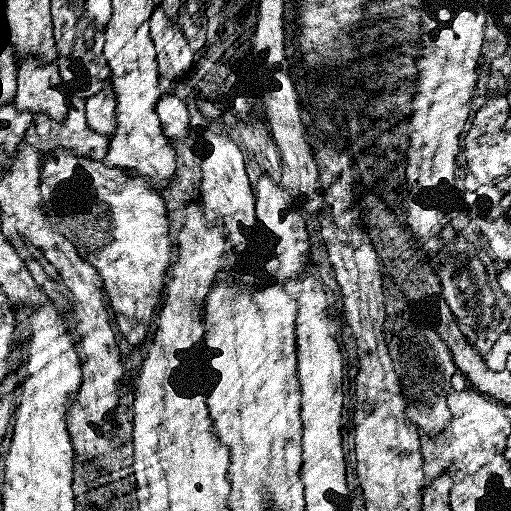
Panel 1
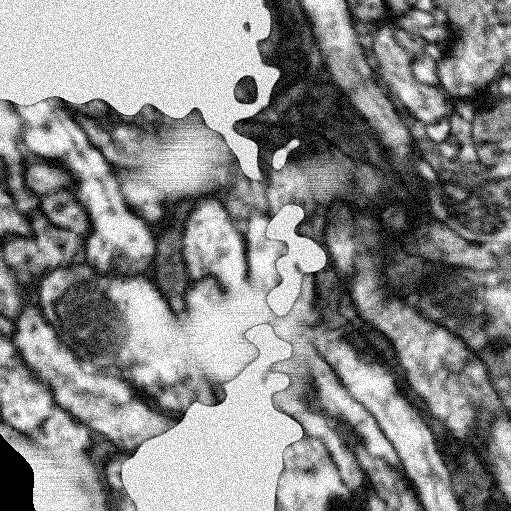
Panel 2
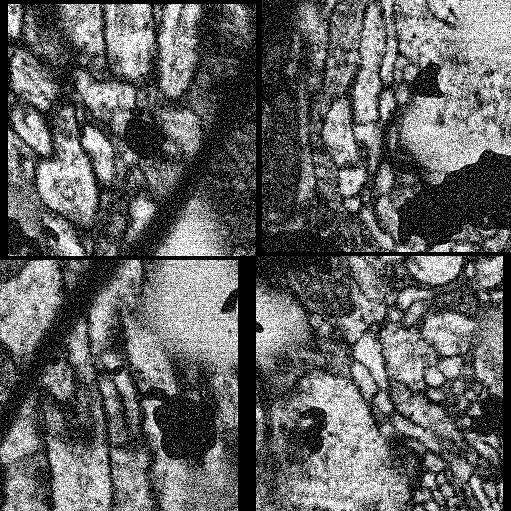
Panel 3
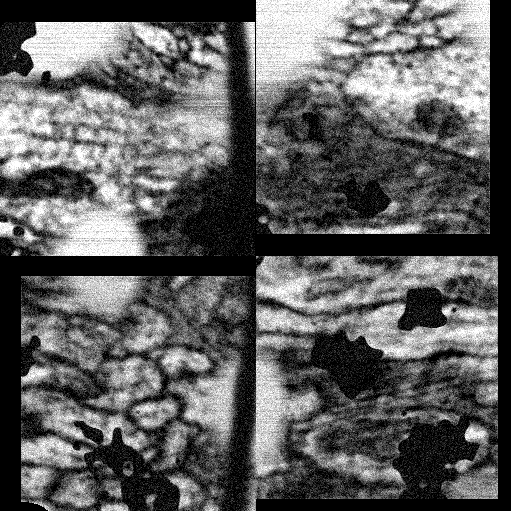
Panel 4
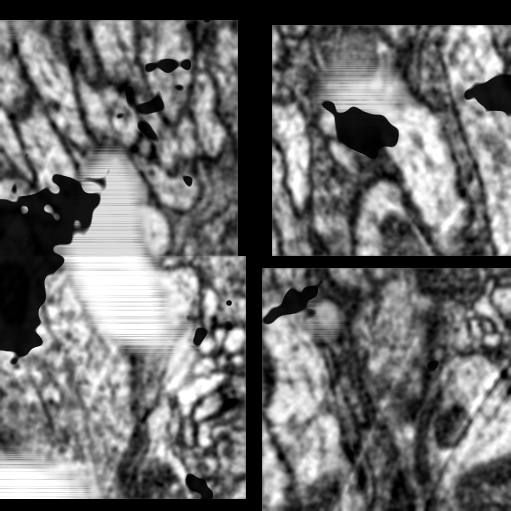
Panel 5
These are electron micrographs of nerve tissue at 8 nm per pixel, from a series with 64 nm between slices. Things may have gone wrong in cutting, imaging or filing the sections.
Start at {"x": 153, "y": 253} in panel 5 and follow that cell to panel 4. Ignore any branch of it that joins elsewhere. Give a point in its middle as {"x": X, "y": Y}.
{"x": 181, "y": 359}

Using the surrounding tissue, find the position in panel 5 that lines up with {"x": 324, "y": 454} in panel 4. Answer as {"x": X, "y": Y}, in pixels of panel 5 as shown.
{"x": 383, "y": 229}

